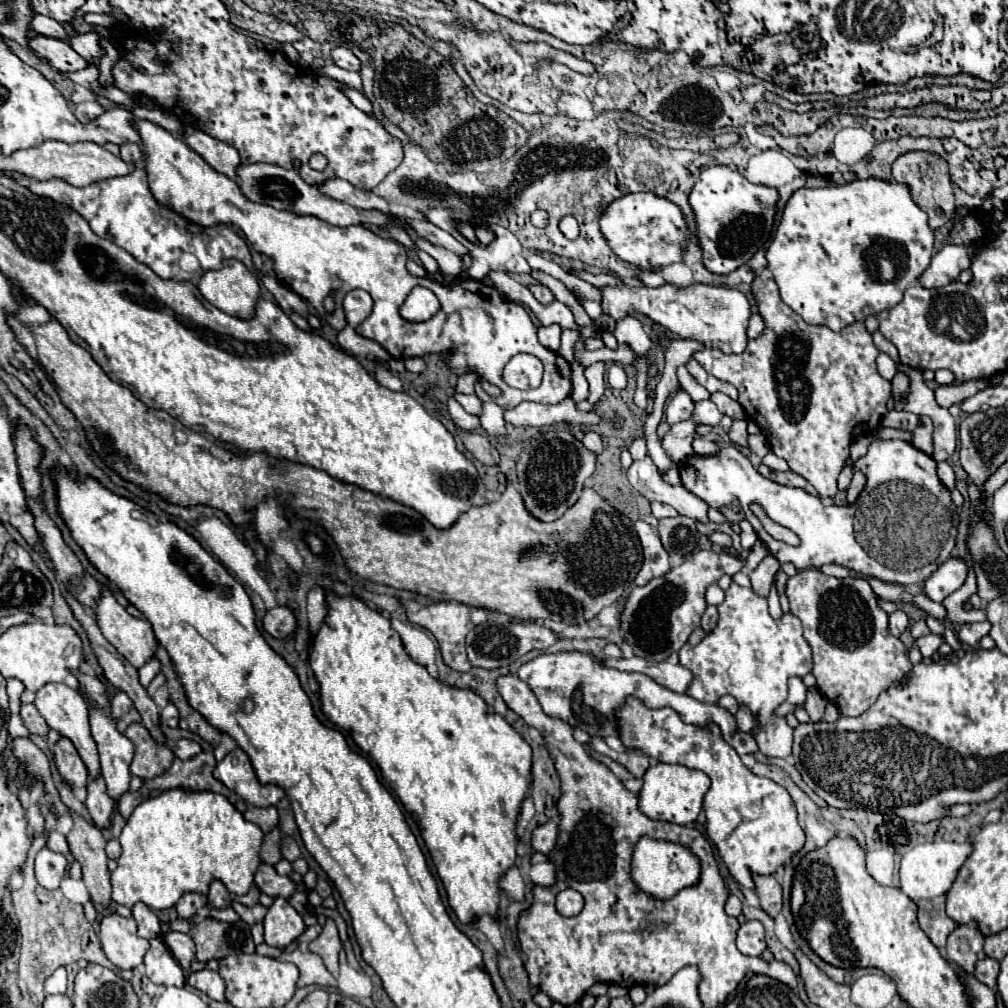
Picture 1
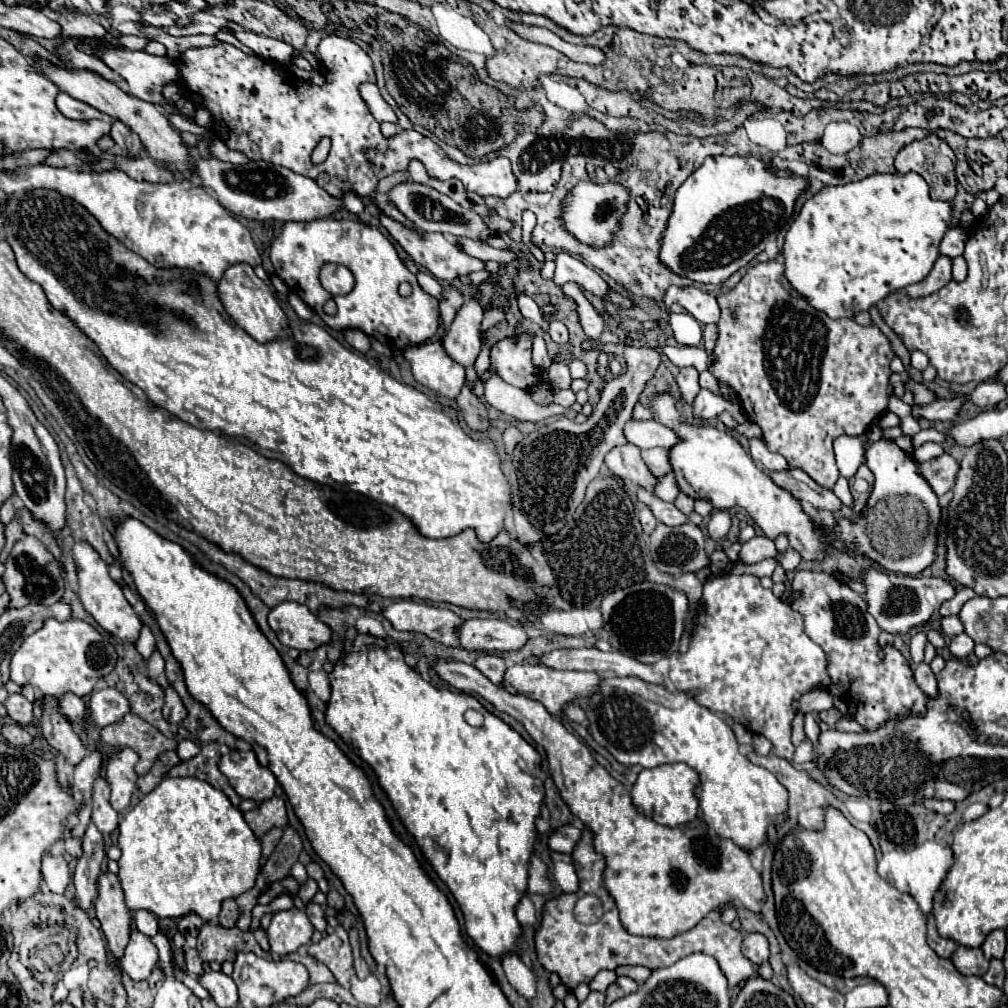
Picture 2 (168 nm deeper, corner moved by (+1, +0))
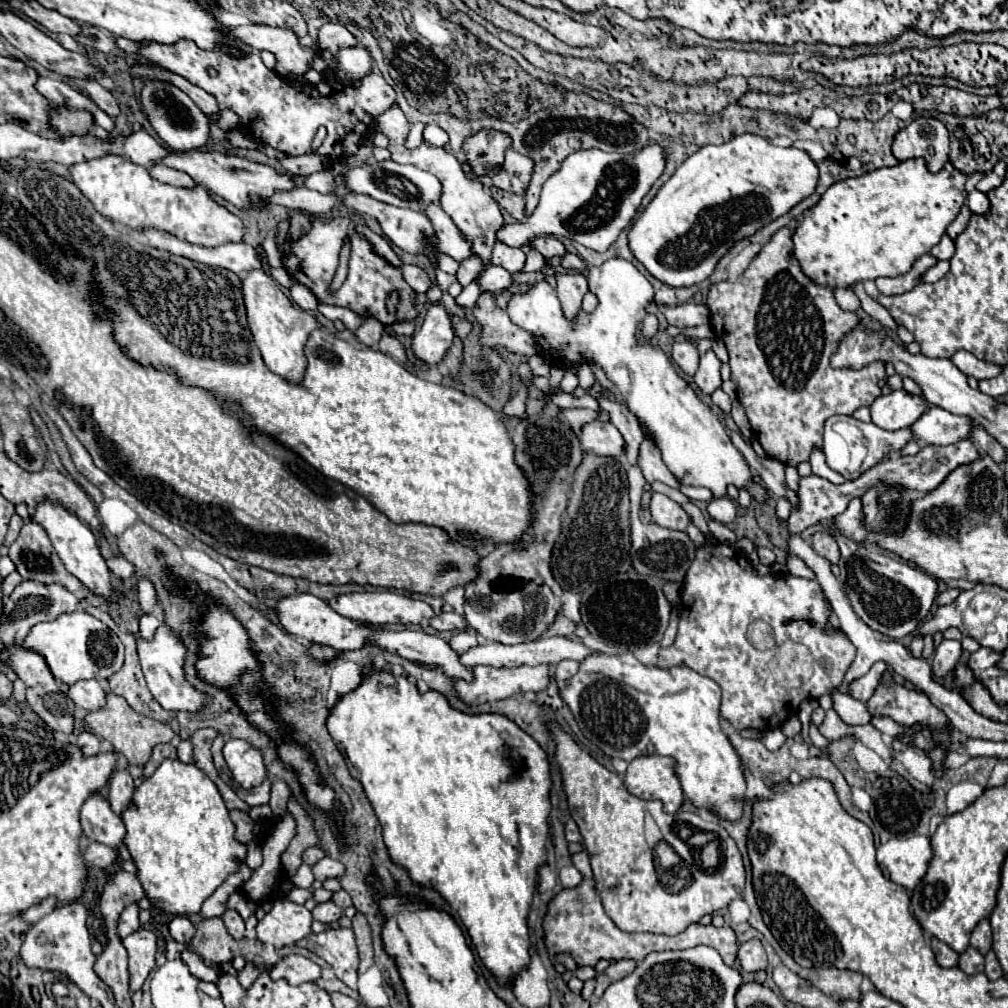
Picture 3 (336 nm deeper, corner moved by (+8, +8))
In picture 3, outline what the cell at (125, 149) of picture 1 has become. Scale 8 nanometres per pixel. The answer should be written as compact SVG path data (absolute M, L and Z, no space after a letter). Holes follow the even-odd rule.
M86 80L84 82L86 92L90 94L90 98L110 116L110 118L118 118L120 116L120 106L116 102L116 98L98 82L98 80Z

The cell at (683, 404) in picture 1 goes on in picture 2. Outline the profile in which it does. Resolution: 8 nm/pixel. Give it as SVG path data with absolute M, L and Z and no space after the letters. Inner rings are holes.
M681 368L679 374L677 374L677 384L679 384L679 390L681 390L681 396L687 400L687 402L693 402L697 392L699 392L699 372L695 368Z

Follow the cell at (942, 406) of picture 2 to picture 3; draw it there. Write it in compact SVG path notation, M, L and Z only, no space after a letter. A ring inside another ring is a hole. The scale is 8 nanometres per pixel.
M904 390L880 396L870 406L872 422L882 430L898 430L912 426L926 412L926 402Z

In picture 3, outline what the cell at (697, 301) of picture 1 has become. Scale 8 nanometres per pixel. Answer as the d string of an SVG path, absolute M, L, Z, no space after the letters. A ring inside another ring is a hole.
M538 236L538 238L532 238L530 244L544 256L544 258L564 258L566 254L566 248L560 240L556 240L554 236Z

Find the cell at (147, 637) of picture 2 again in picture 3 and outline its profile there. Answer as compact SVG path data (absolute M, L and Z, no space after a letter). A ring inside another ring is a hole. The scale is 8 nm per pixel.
M146 578L138 580L138 604L140 604L142 614L152 614L154 612L156 590L154 590L154 584Z

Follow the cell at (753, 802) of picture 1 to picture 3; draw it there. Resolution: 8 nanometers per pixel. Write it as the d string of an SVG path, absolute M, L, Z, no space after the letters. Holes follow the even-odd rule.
M594 652L580 664L578 674L564 684L560 696L570 706L582 734L604 754L626 762L642 754L672 756L676 760L682 790L696 808L704 808L714 816L724 816L724 820L730 822L742 818L746 778L740 756L720 728L720 688L714 680L700 676L688 666L674 666L670 670L646 668L630 652L624 656Z

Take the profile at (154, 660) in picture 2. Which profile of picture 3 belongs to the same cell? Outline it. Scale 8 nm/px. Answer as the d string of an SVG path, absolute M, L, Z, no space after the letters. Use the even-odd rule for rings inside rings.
M142 616L140 618L140 638L152 640L158 626L160 626L160 620L156 616Z

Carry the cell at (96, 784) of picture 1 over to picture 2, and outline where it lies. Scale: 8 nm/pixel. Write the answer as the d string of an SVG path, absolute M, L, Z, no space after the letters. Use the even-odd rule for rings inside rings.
M89 824L85 838L83 838L83 856L77 860L75 868L75 902L81 910L89 910L97 896L97 878L101 874L101 864L105 858L105 844L103 834Z

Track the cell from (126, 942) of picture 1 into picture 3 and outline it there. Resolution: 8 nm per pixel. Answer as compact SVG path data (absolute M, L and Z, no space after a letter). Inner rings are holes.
M136 930L124 938L124 948L128 950L128 972L130 990L136 992L150 974L156 958L156 936L150 930Z

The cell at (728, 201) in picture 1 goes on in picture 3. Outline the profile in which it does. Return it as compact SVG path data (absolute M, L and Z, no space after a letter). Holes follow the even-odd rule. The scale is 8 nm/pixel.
M740 134L720 146L704 146L676 168L672 178L646 206L646 210L630 230L630 250L660 282L666 282L674 288L698 284L714 272L718 260L732 248L732 244L750 238L760 228L786 214L802 198L814 192L816 182L816 164L804 150L798 150L794 146L772 146L766 138L754 134Z

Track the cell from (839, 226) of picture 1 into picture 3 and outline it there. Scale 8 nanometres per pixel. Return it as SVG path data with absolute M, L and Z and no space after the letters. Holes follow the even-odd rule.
M922 158L904 160L892 168L878 168L858 178L840 180L832 184L822 194L818 204L810 208L810 214L806 214L798 222L792 236L794 256L802 272L814 284L830 290L836 288L850 290L858 282L876 280L880 276L888 276L888 278L902 276L912 268L912 264L920 256L928 254L930 248L940 242L948 224L956 218L968 196L964 190L966 180L968 176L958 170L952 172L940 170L938 174L930 174Z

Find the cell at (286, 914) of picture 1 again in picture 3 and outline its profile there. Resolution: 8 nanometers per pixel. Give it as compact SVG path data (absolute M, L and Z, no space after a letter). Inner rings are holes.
M276 900L272 910L258 922L256 934L264 944L272 944L274 948L284 948L296 944L306 934L310 934L312 914L300 904L288 900Z

